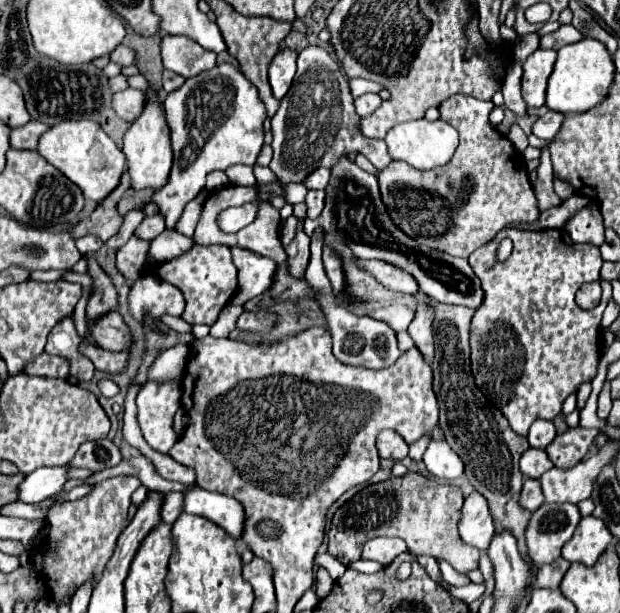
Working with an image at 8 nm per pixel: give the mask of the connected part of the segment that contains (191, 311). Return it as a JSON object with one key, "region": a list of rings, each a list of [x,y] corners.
{"region":[[[193,246],[189,254],[175,258],[171,262],[155,264],[151,270],[163,282],[177,286],[185,294],[185,312],[181,318],[189,324],[207,324],[213,326],[219,312],[231,302],[237,290],[237,270],[231,262],[231,252],[227,246]]]}

